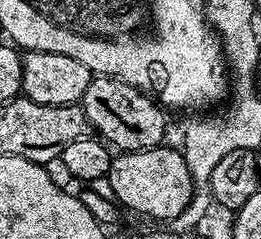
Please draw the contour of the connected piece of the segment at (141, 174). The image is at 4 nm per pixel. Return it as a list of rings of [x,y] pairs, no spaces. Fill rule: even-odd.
[[[179,148],[143,149],[137,153],[121,152],[113,156],[108,169],[106,184],[112,188],[111,196],[125,209],[133,209],[144,217],[153,217],[156,223],[171,223],[192,198],[192,180],[186,167],[186,159]]]

